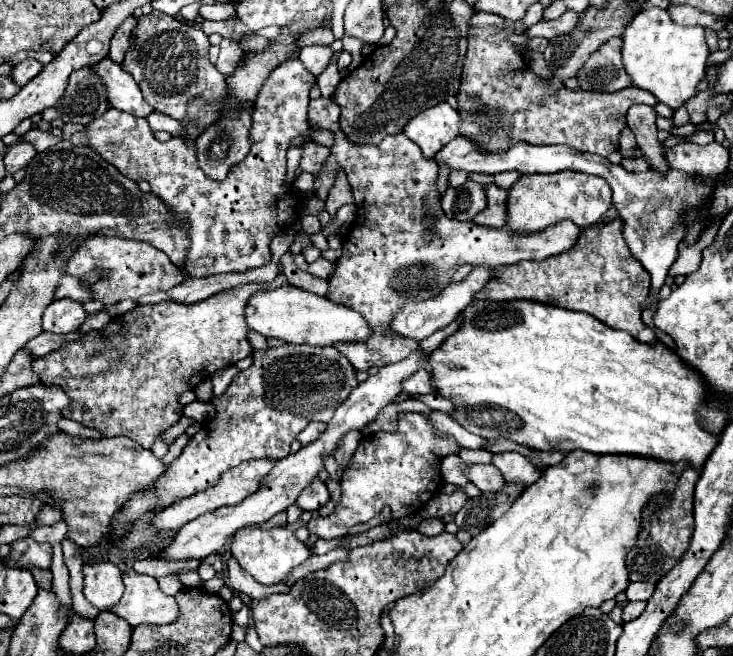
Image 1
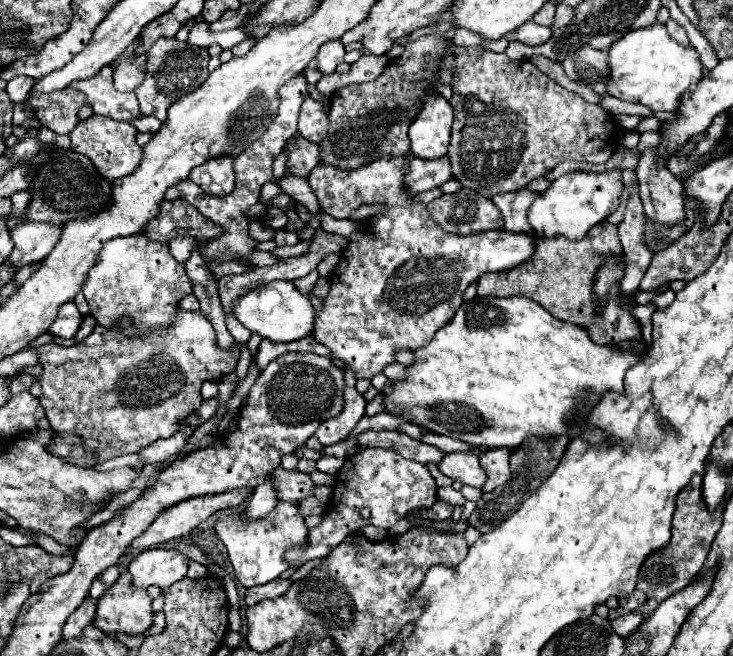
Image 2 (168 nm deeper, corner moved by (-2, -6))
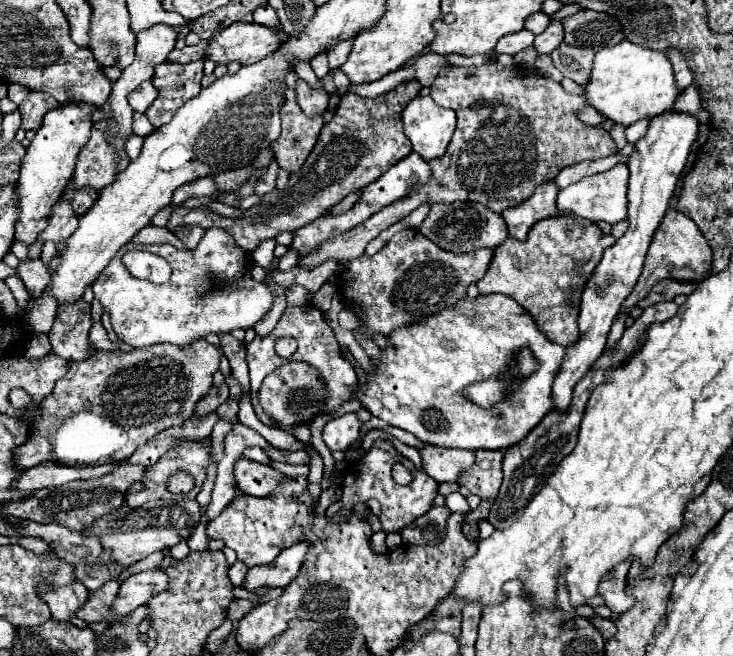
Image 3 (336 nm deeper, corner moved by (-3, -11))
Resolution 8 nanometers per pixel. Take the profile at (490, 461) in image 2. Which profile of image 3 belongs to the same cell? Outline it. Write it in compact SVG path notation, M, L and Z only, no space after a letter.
M477 451L475 465L461 477L461 485L465 485L473 495L479 495L485 501L493 501L499 493L503 475L501 475L501 451Z

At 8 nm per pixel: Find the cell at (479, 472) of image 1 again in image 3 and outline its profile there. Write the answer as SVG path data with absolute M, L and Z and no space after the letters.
M425 447L419 453L423 457L425 473L437 483L457 483L459 477L475 463L475 453L463 449Z

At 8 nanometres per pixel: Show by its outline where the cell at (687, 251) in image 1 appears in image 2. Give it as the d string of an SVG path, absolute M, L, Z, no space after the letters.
M600 222L598 226L594 226L586 238L578 240L578 242L570 242L568 238L562 238L562 236L556 236L556 238L536 238L536 246L534 246L534 254L510 268L510 270L502 270L502 272L488 272L488 274L482 274L480 280L478 280L478 296L498 296L498 298L508 298L508 296L526 296L526 298L532 298L534 302L538 302L544 310L548 310L554 318L562 320L562 322L570 322L570 324L576 324L584 330L588 330L592 342L596 344L618 344L622 340L642 340L642 334L640 334L640 326L638 322L634 320L634 316L630 314L632 306L634 304L628 304L628 306L620 306L620 288L616 286L612 292L610 292L610 298L604 306L600 306L600 302L594 298L594 292L592 292L592 286L594 286L594 274L598 272L598 268L602 266L602 262L608 258L608 256L620 256L622 254L622 246L620 246L620 240L618 240L618 228L610 222Z

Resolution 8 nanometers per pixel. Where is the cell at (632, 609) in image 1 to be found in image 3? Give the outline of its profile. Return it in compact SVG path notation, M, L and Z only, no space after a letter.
M593 617L591 619L591 623L603 633L603 637L605 639L611 639L611 637L615 637L615 631L617 631L617 627L615 627L615 623L611 621L611 619L603 619L603 617Z

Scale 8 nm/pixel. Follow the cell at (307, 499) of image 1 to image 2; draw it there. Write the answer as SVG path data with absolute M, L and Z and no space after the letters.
M278 466L268 474L268 478L270 482L274 482L274 492L278 492L278 500L302 502L304 498L312 496L314 482L310 480L308 474Z

